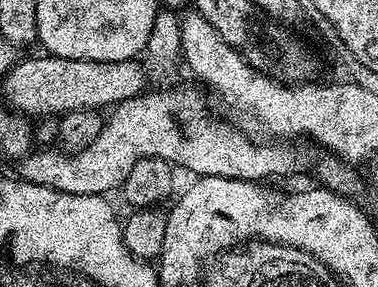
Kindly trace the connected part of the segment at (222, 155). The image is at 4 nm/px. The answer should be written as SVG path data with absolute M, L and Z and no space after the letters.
M185 86L182 90L157 90L154 94L142 92L131 100L118 102L112 107L113 114L104 119L101 131L89 144L76 152L64 149L37 150L20 159L20 177L31 184L39 184L43 188L55 188L68 194L108 195L108 190L116 191L127 180L127 172L139 164L144 158L161 158L167 163L182 166L190 170L193 176L223 176L224 178L243 178L246 180L269 180L272 174L293 174L296 170L305 170L313 162L313 154L301 144L286 144L281 140L269 140L266 146L252 142L245 134L240 134L233 126L225 122L216 122L205 107L205 98L197 90Z

